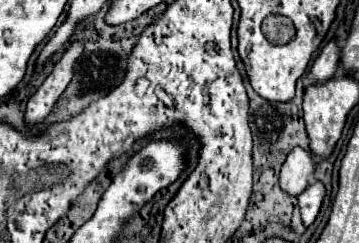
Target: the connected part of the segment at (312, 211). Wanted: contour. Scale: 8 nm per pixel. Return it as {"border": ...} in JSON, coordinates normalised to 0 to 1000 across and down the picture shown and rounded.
{"border":[[[877,749],[866,757],[827,823],[833,823],[833,864],[838,864],[838,905],[844,905],[844,930],[866,930],[872,905],[883,897],[889,881],[889,856],[894,856],[894,831],[905,815],[905,765],[894,749]]]}

